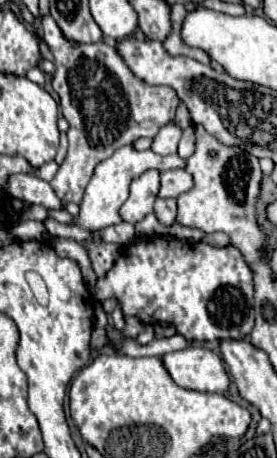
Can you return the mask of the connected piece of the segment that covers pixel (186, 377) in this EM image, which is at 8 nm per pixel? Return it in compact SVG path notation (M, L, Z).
M185 348L161 356L163 366L177 386L201 392L225 392L229 378L223 360L209 348Z

